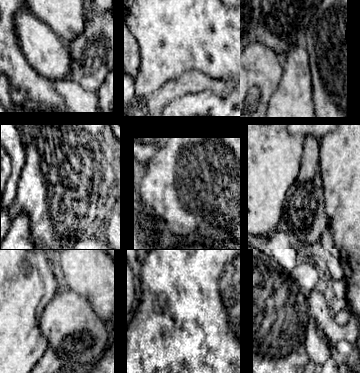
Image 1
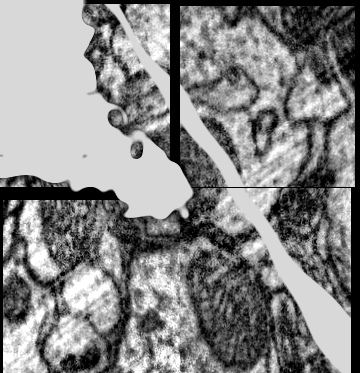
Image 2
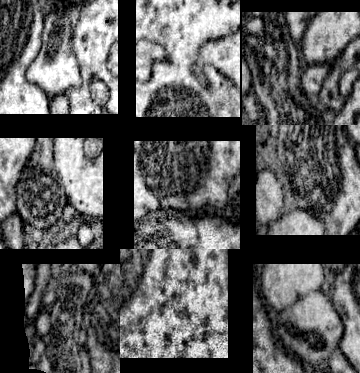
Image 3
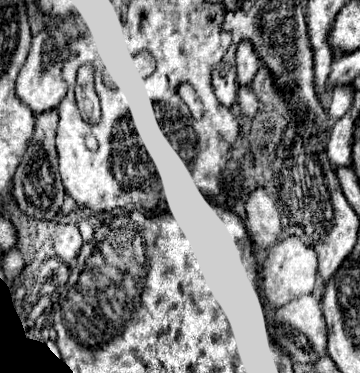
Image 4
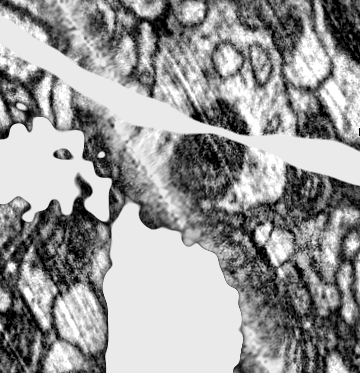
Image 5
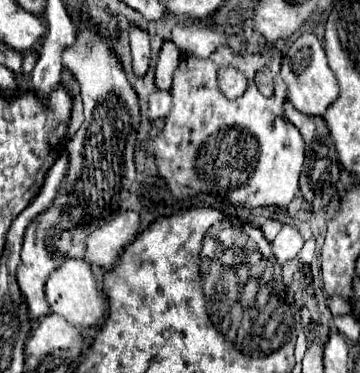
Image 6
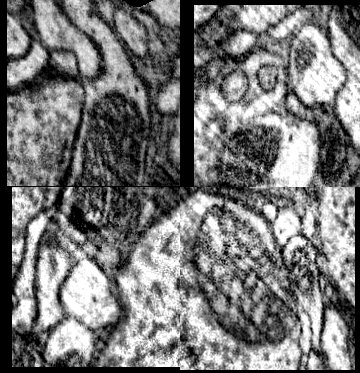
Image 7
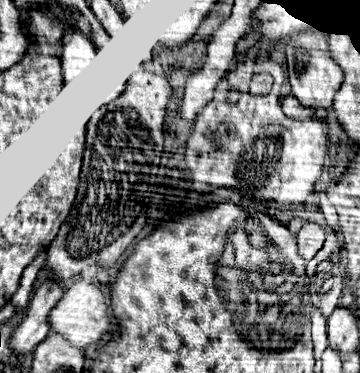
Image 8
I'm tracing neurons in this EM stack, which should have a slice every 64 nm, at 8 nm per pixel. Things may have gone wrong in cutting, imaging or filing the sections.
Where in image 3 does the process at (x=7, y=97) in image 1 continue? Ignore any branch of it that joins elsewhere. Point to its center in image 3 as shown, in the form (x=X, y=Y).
(x=346, y=79)

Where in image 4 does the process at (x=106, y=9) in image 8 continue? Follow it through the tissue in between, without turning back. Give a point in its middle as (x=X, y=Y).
(x=246, y=59)

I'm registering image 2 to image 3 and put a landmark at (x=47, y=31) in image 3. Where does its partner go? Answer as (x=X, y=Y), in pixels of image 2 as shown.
(x=319, y=56)

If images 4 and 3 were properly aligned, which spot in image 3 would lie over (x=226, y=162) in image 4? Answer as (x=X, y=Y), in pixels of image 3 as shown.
(x=231, y=172)

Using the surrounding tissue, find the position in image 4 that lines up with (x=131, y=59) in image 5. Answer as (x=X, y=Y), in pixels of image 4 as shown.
(x=238, y=56)

